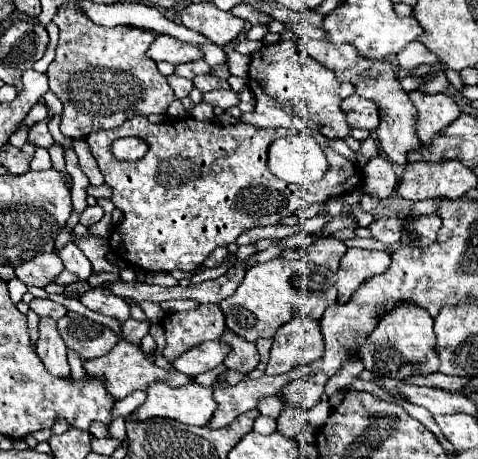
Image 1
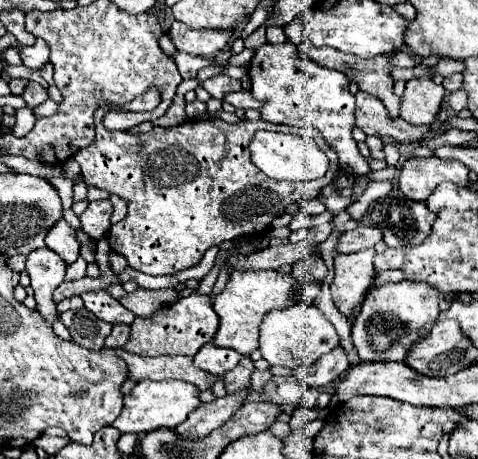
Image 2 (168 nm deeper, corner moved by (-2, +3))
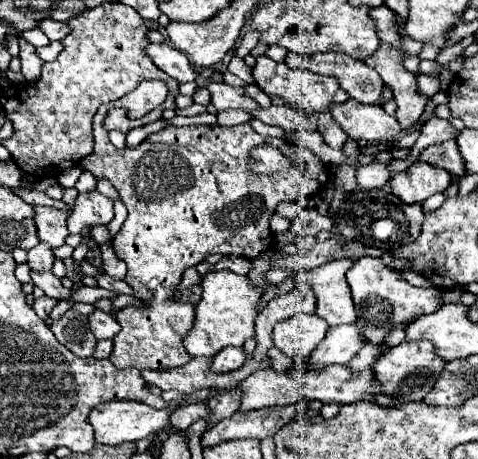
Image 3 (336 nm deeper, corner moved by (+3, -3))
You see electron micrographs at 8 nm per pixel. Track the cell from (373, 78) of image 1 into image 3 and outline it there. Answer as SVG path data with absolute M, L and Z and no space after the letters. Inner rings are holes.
M287 53L285 63L291 69L313 71L319 75L335 77L341 89L349 93L349 97L357 99L359 103L381 105L383 81L379 79L379 73L367 67L363 61L339 53L315 53L315 55Z

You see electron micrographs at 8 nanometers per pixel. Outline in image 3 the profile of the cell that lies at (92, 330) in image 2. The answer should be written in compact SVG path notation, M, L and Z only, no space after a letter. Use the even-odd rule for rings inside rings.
M69 309L59 321L51 325L53 335L61 345L79 357L91 357L97 345L95 335L89 331L89 321L85 315Z

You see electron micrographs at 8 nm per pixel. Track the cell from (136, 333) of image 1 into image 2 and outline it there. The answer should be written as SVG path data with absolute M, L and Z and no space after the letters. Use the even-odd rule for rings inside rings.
M114 325L112 333L104 341L104 347L120 349L128 341L128 333L130 333L130 325Z

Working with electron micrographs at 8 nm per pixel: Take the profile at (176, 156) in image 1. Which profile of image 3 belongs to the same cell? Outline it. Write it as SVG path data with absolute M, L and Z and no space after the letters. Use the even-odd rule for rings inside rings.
M143 81L137 89L127 93L125 97L105 103L93 117L94 149L93 155L87 159L81 159L81 169L95 175L95 179L111 179L113 187L119 191L121 201L125 203L129 215L117 235L113 237L111 245L119 259L127 263L127 277L125 281L135 289L135 297L149 303L147 309L135 309L125 307L117 311L115 319L121 325L121 331L113 339L113 353L111 361L119 367L137 367L137 369L169 369L179 367L187 363L191 357L187 355L187 349L183 347L183 339L187 337L187 331L191 331L191 323L195 321L193 305L185 303L173 303L175 299L175 287L181 281L181 275L187 267L193 267L201 263L211 253L221 255L239 255L239 257L257 257L261 251L269 249L273 245L271 241L271 229L269 219L275 213L277 205L283 201L297 201L301 197L313 195L321 187L321 163L307 165L305 169L291 169L287 175L275 175L275 177L257 177L247 173L247 153L251 147L259 143L271 143L279 147L281 151L287 151L295 157L295 145L287 143L283 139L275 137L263 137L257 131L251 129L249 123L233 125L233 127L221 127L221 125L193 125L193 127L165 127L159 133L149 135L141 145L135 149L115 149L109 141L108 132L103 129L103 119L111 107L123 107L129 111L129 117L139 119L145 113L159 107L167 97L167 87L163 81Z

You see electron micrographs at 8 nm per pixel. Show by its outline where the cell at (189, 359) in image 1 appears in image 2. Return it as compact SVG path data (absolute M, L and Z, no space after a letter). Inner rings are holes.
M212 343L204 345L204 349L200 349L200 353L196 353L196 357L194 357L194 361L200 369L214 373L214 375L224 375L226 371L234 369L240 359L242 359L240 353L236 353L232 349L216 347Z

